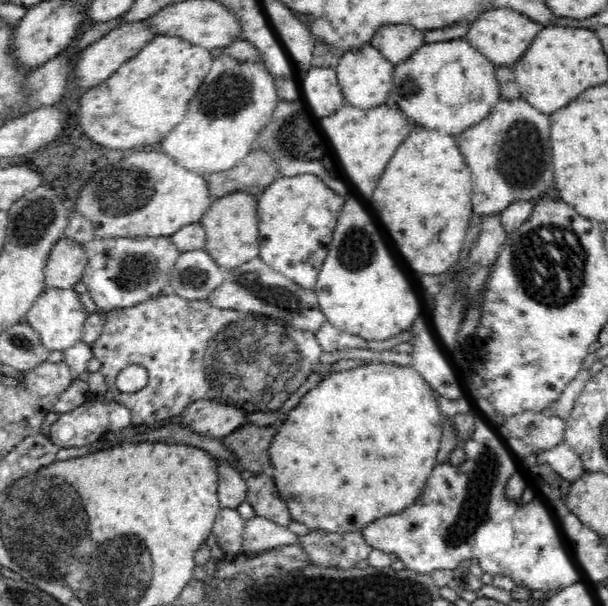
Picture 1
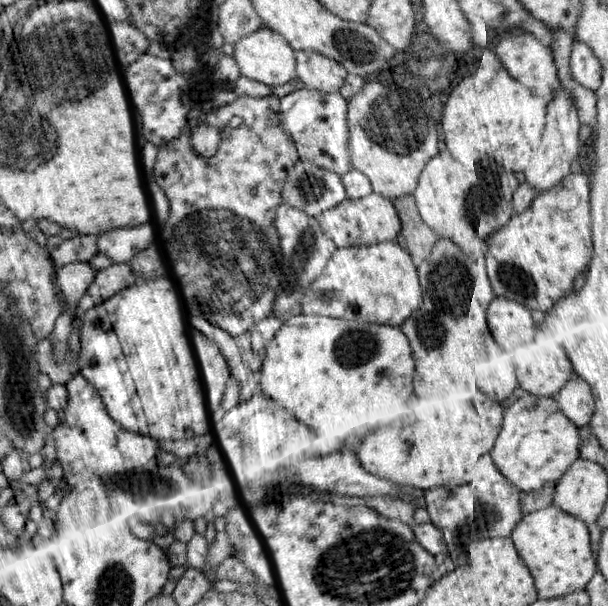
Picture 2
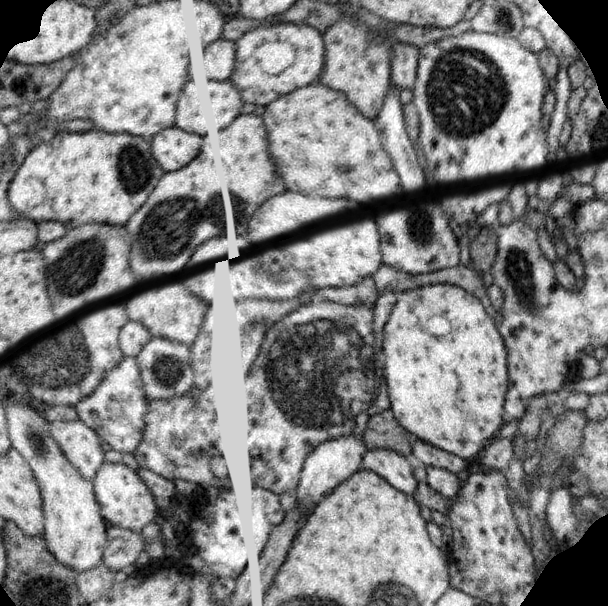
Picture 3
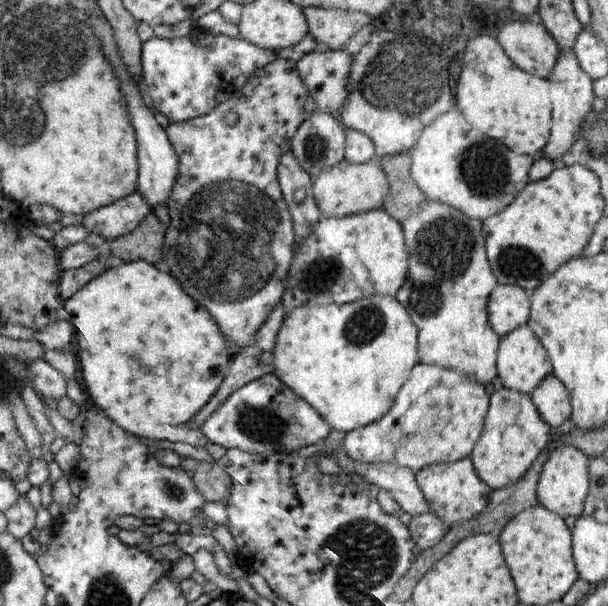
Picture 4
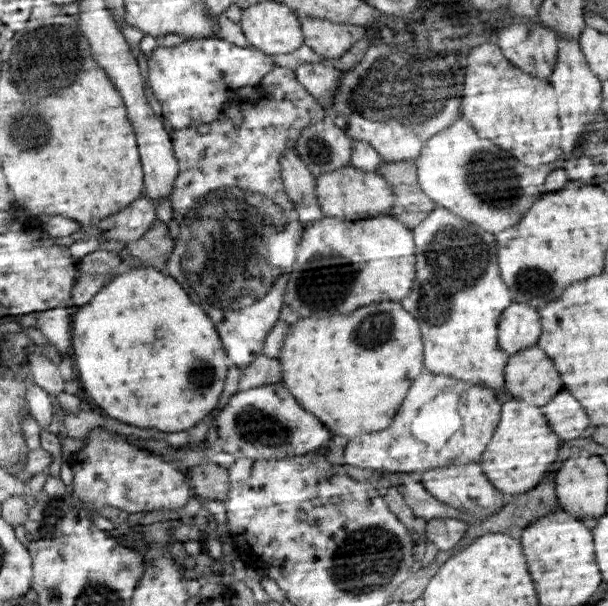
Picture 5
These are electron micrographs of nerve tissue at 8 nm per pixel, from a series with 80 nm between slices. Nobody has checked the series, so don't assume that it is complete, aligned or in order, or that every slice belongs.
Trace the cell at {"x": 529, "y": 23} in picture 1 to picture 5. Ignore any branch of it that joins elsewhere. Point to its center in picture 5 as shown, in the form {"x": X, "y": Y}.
{"x": 583, "y": 483}

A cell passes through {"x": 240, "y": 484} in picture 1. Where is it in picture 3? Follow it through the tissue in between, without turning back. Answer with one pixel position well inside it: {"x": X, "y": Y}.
{"x": 397, "y": 470}

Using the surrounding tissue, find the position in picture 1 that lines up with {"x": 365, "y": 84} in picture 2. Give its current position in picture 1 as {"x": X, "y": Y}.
{"x": 70, "y": 219}

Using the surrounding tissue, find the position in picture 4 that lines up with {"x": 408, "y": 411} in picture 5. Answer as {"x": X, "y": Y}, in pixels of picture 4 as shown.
{"x": 406, "y": 403}

